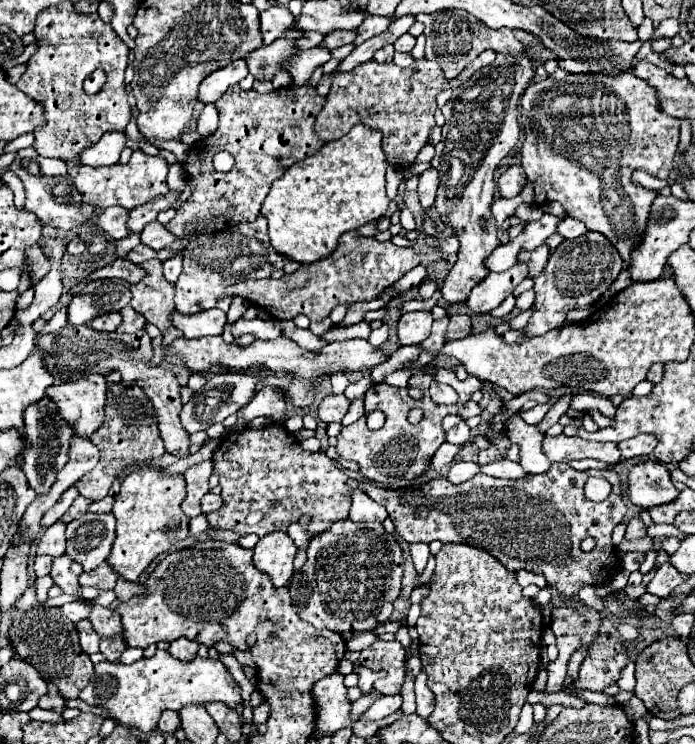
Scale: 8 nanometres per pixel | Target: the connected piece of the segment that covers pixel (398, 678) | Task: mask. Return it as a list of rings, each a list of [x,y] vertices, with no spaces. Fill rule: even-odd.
[[[376,640],[360,652],[358,662],[374,672],[384,672],[384,676],[374,682],[374,690],[384,696],[400,694],[406,678],[406,650],[398,640]]]

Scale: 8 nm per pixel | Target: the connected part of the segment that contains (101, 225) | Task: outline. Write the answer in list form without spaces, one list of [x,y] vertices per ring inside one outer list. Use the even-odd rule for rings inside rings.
[[[106,208],[96,222],[96,230],[104,232],[108,240],[120,240],[124,236],[128,236],[128,230],[124,228],[128,218],[128,212],[124,212],[122,208]]]

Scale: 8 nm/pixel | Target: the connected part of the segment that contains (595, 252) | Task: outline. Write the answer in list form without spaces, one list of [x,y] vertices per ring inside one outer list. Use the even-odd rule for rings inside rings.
[[[586,232],[576,240],[564,240],[550,256],[540,278],[534,280],[534,314],[524,326],[524,336],[542,336],[548,330],[560,328],[566,312],[574,308],[588,308],[608,290],[608,286],[616,280],[620,270],[624,268],[624,260],[612,248],[612,244],[600,236],[598,232]]]

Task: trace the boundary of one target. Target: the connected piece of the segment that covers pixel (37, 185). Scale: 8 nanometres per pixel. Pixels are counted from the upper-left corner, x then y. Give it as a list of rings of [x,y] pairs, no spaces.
[[[32,148],[30,150],[18,150],[14,156],[14,162],[8,166],[24,184],[26,188],[26,210],[36,214],[42,224],[48,224],[58,230],[72,230],[80,224],[88,222],[94,216],[92,206],[80,206],[80,194],[74,188],[72,176],[68,174],[66,162],[42,158]]]

